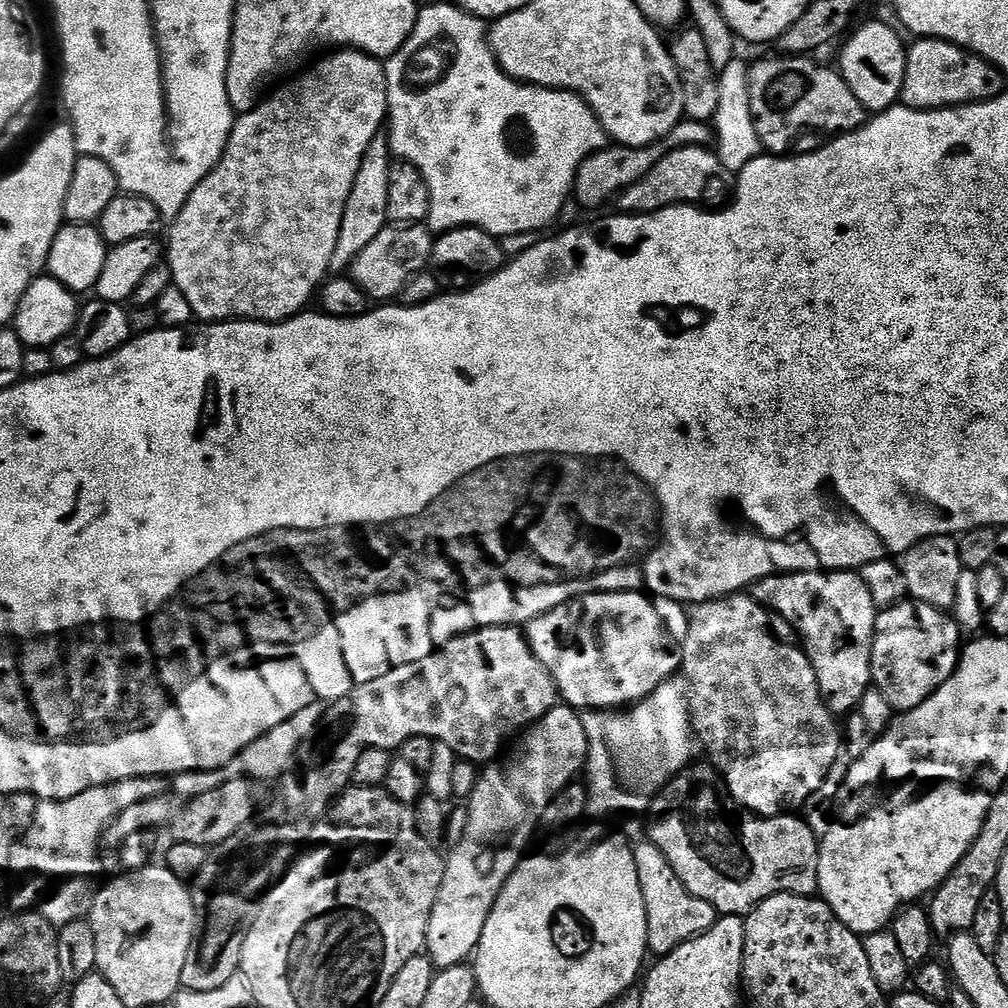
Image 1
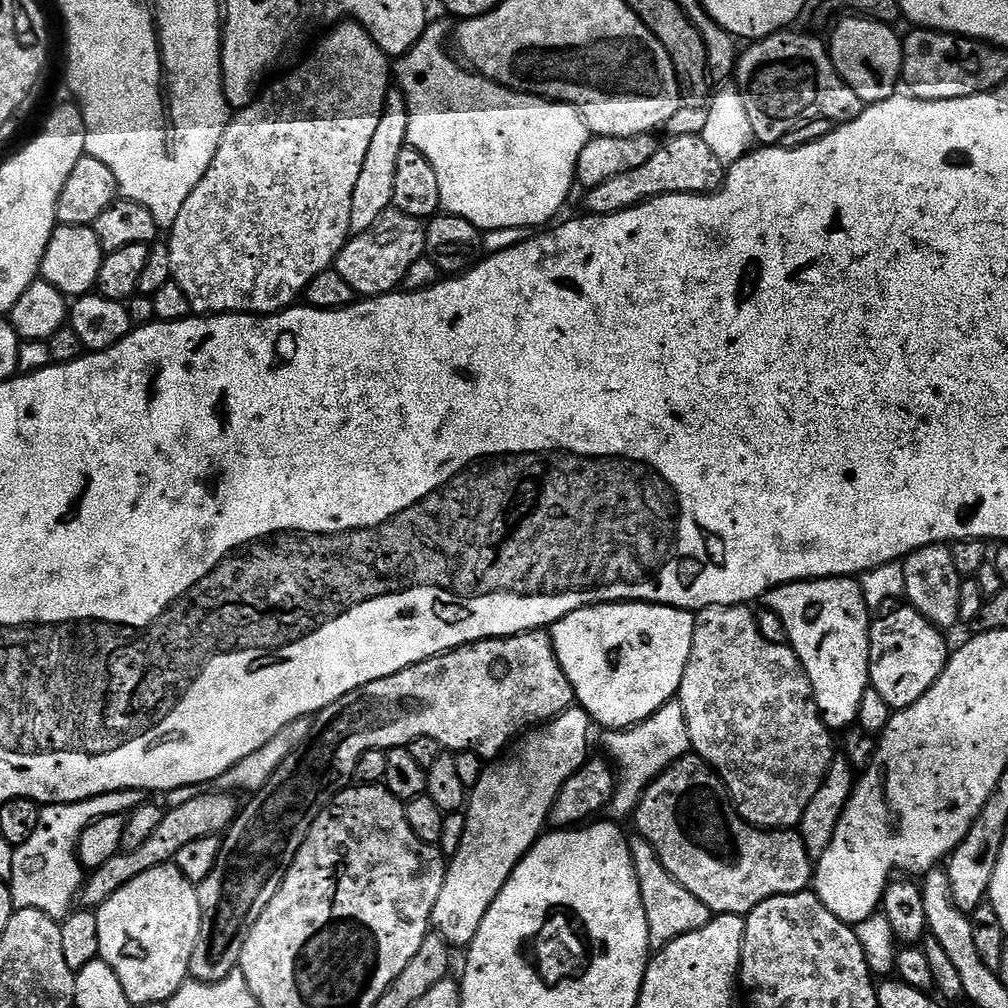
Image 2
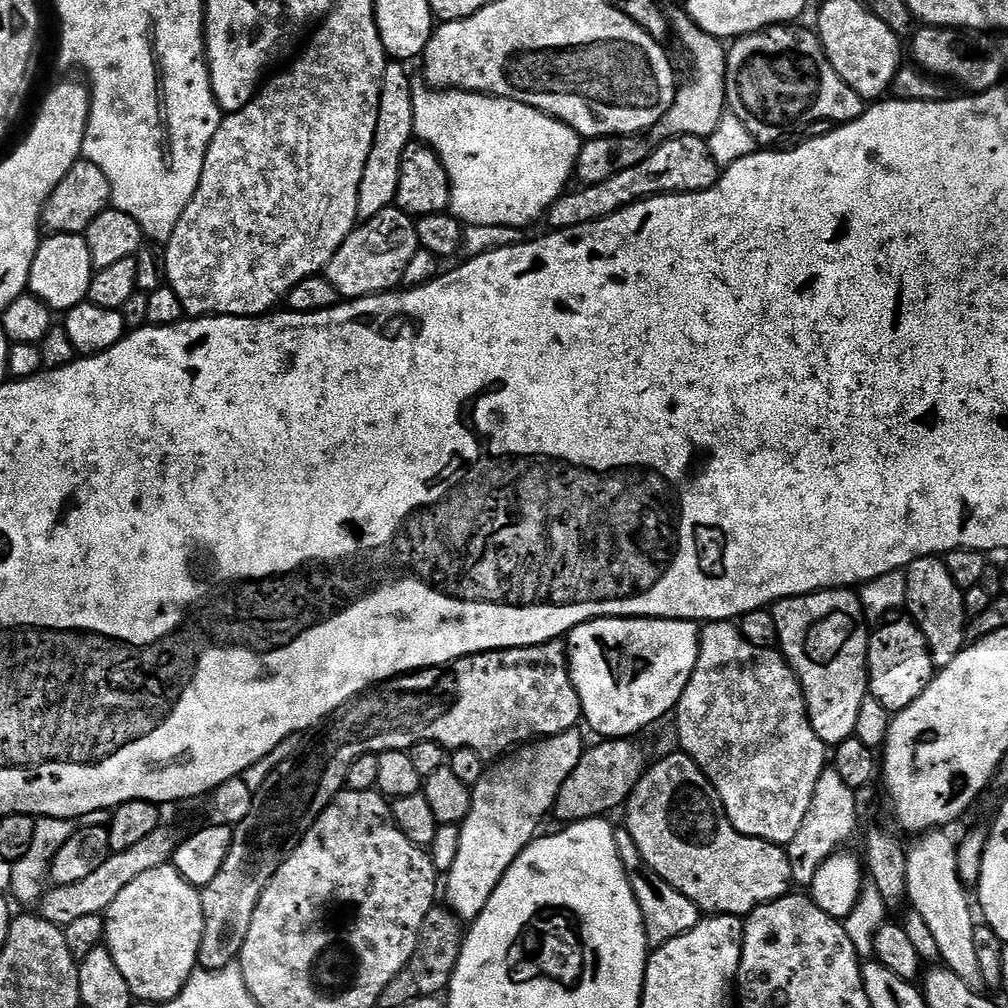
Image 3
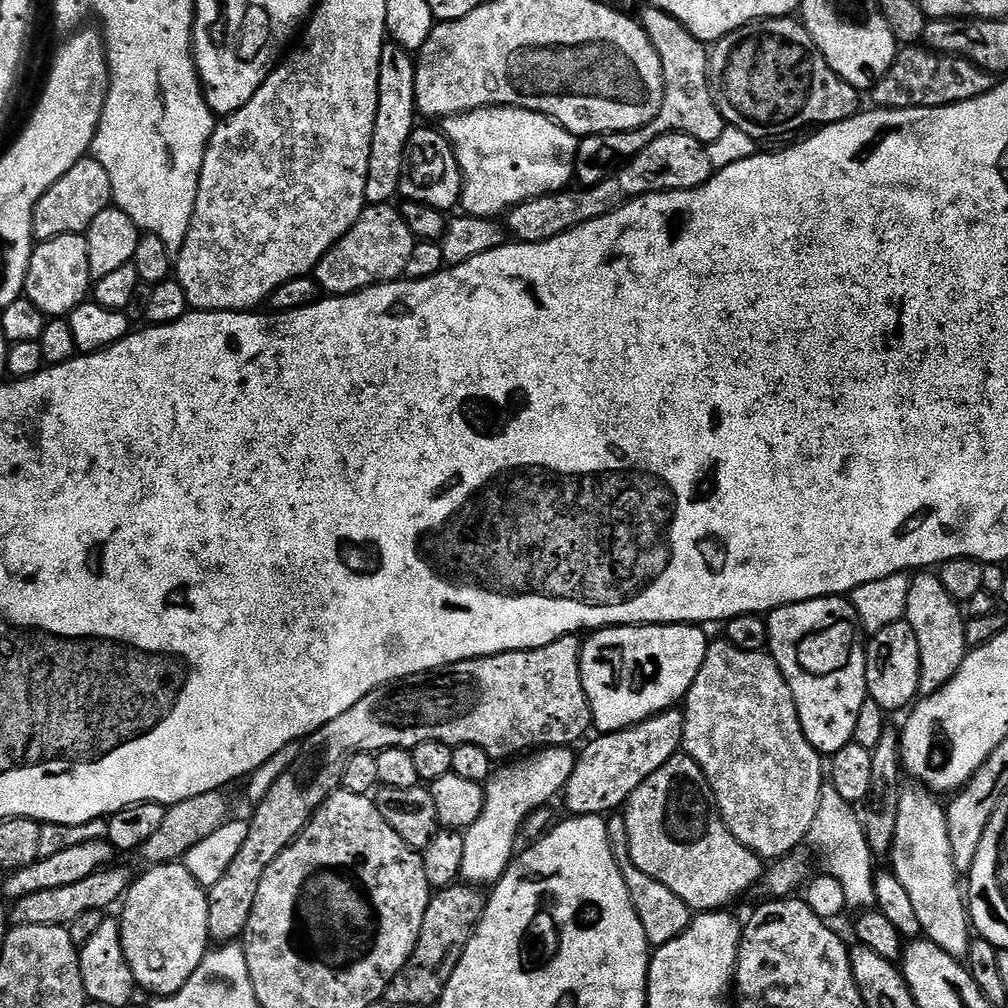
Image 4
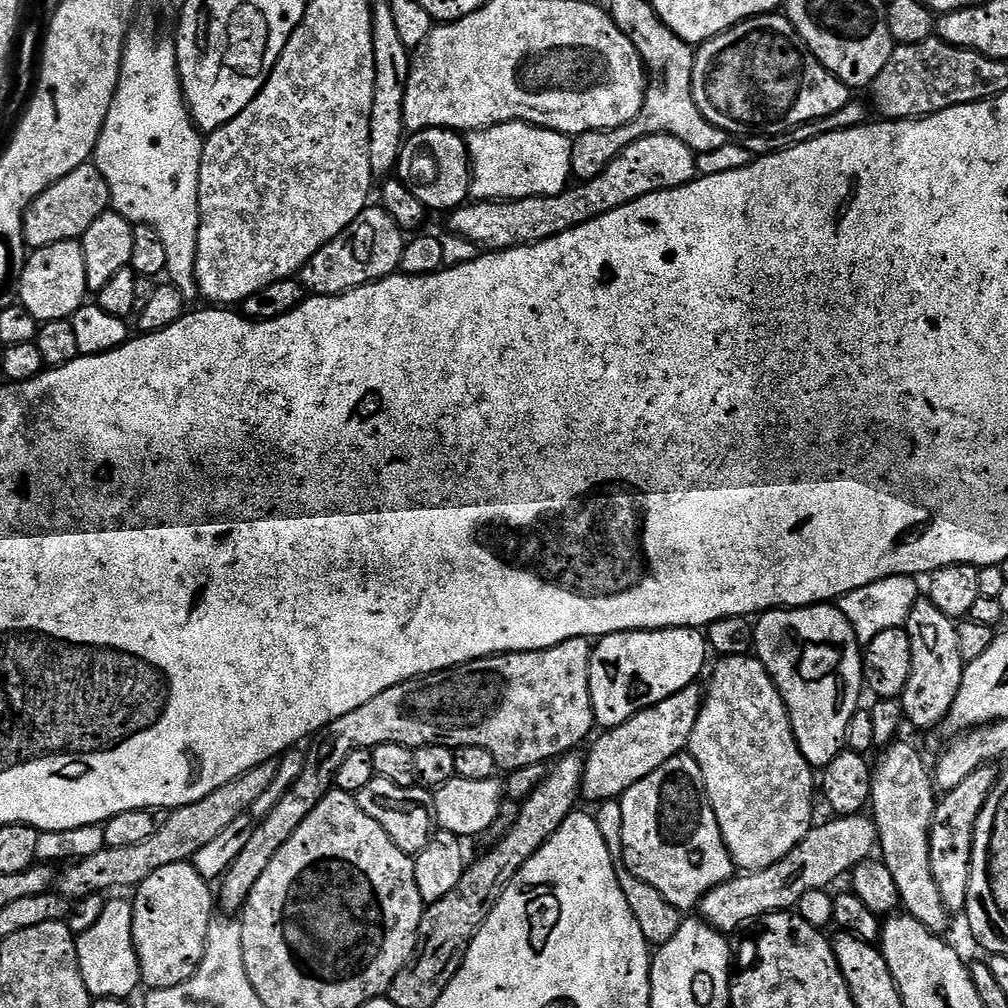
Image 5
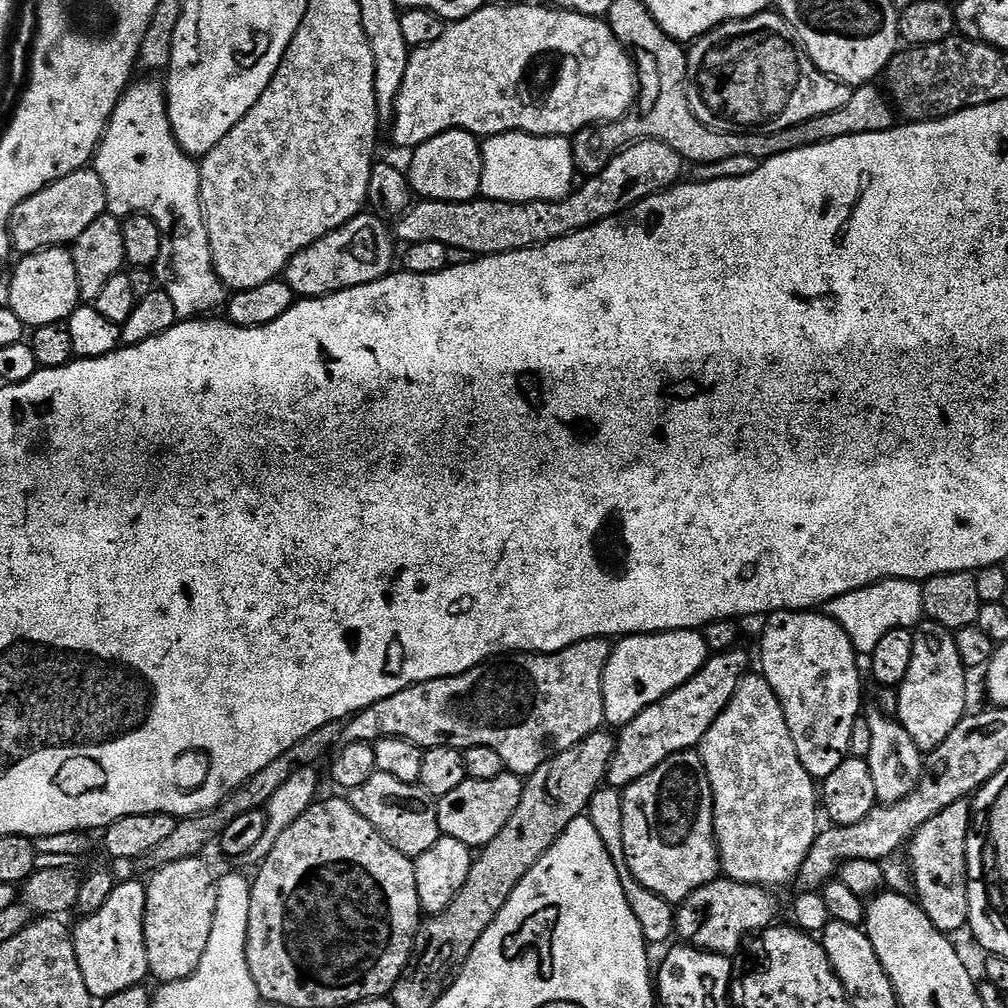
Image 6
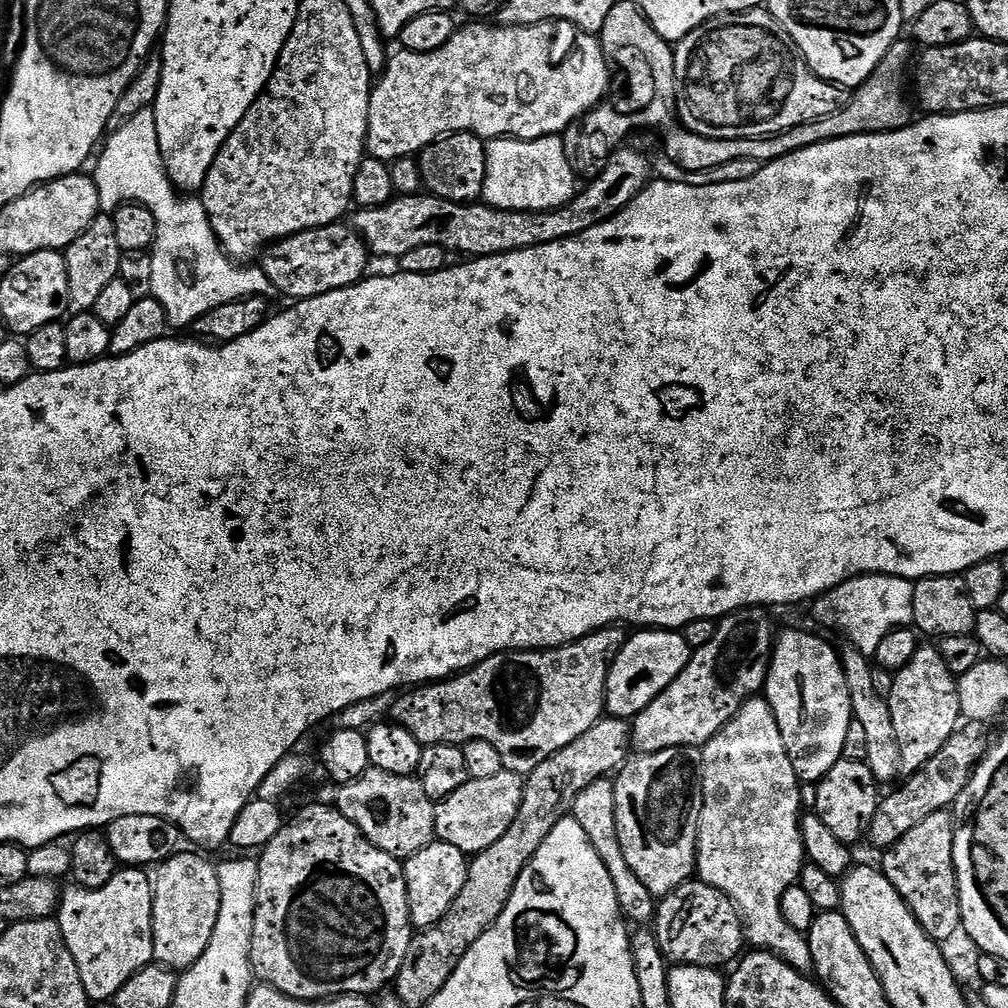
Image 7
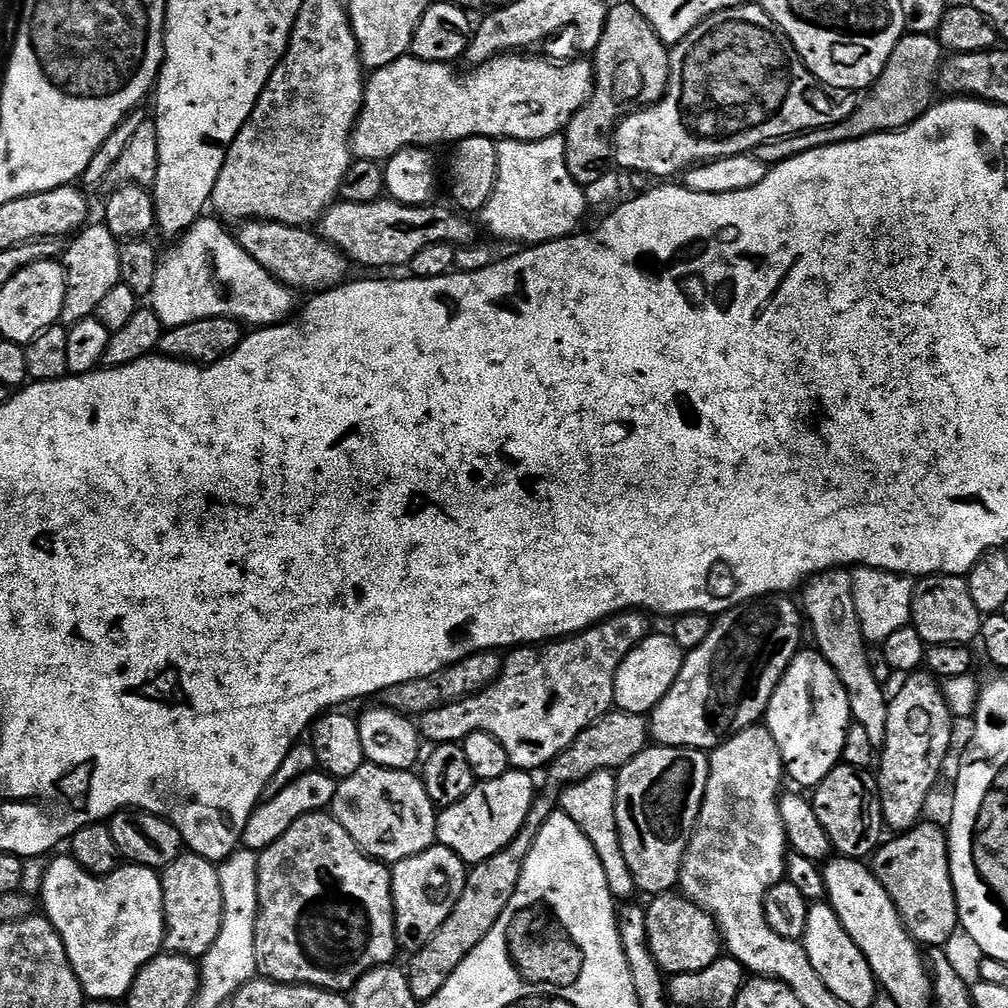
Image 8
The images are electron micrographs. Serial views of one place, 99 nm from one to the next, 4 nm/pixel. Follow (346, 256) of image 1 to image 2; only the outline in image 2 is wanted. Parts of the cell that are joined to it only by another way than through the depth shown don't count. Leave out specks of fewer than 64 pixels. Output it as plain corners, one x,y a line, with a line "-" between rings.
398,90
389,91
384,103
382,118
378,118
378,127
370,150
366,153
366,162
362,162
362,174
358,174
358,183
354,185
354,199
350,202
350,226
353,233
369,232
382,218
382,214
392,208
394,198
394,173
398,167
398,154
407,145
408,107
404,95

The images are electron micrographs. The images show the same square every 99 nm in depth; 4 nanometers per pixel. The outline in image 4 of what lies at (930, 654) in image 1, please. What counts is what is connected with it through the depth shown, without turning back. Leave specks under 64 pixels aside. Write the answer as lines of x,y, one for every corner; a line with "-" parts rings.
907,622
886,626
886,630
875,633
867,641
866,686
870,699
878,702
878,706
882,706
888,714
899,708
907,709
920,696
918,638
914,638
914,630
910,630

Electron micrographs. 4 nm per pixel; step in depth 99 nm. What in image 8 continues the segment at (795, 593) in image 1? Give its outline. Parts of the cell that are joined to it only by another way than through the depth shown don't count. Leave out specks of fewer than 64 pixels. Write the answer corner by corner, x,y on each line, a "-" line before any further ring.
815,650
797,652
786,674
778,682
778,690
774,690
774,698
770,698
770,706
766,713
766,727
770,730
774,742
778,742
787,779
801,784
796,785
801,789
815,790
824,781
826,774
830,774
830,770
834,770
837,764
841,763
848,727
853,722
848,695
838,674
834,674
830,662
826,662
826,658

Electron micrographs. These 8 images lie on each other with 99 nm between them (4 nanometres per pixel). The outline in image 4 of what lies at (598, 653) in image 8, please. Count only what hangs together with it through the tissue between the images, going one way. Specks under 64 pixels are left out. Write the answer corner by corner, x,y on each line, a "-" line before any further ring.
569,634
558,638
553,644
547,644
541,648
527,648
521,652
499,652
493,656
479,656
473,660
463,660
457,664
447,664
446,667
438,668
434,672
407,676
405,680
389,682
382,685
381,688
375,688
370,694
366,694
366,698
354,702
354,706
350,706
350,710
346,710
346,714
338,714
338,718
322,725
313,736
308,737
300,744
301,756
294,762
294,766
290,766
290,770
286,770
286,774
282,774
282,778
278,778
278,782
274,782
274,786
270,786
270,794
266,794
266,798
262,798
262,802
255,805
253,812
256,813
250,816
248,820
248,833
246,834
246,842
242,845
242,850
238,850
234,862
230,862
230,867
226,869
226,874
222,874
221,880
214,882
214,886
207,889
208,909
210,910
209,937
220,946
239,941
243,937
246,926
250,922
250,910
254,910
254,897
258,894
258,882
262,882
262,874
266,874
266,866
270,866
270,862
274,862
274,858
278,858
278,854
282,854
282,850
289,848
299,838
300,831
312,821
312,816
324,805
326,798
340,788
340,779
346,770
346,762
350,762
350,758
354,758
354,754
359,752
375,754
387,748
407,748
411,750
414,746
418,746
418,742
434,742
437,740
443,744
453,746
457,744
482,746
482,750
486,750
486,754
490,754
493,762
504,762
509,758
516,758
521,754
528,754
541,748
566,748
579,745
589,735
589,733
587,734
588,728
590,732
593,727
592,707
588,704
588,695
582,686
582,674
580,673
581,643
582,640
579,635

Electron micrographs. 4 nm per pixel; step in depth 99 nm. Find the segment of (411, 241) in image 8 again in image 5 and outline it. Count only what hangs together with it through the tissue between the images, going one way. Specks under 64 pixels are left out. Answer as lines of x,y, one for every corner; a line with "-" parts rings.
644,136
638,142
626,146
602,174
593,180
585,180
575,186
569,186
557,196
527,196
521,200
476,200
475,202
465,203
455,209
447,217
447,231
454,235
468,239
477,244
484,250
503,250
506,248
521,248
527,244
537,244
543,240
554,238
571,228
582,226
602,214
610,214
610,210
618,210
618,206
626,206
646,194
654,194
662,190
670,190
678,186
686,186
692,180
697,179
696,171
697,153
686,146
676,136

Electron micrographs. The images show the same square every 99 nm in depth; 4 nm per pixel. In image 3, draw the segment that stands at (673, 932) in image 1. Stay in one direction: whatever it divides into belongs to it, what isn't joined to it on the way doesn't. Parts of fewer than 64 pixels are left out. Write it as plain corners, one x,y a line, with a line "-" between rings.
623,826
616,828
616,841
618,842
618,854
622,858
622,866
628,871
628,881
634,890
634,898
642,910
649,949
655,950
666,946
666,942
674,938
682,938
682,934
694,930
694,926
698,926
702,919
702,913
697,904
690,902
686,894
674,890
674,886
666,882
666,878
659,876
645,862
634,838
630,838
627,828

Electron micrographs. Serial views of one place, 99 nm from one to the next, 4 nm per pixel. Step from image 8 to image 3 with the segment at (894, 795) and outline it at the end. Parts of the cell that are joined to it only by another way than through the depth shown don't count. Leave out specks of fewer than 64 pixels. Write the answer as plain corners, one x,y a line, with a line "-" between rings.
923,556
918,558
914,563
909,564
907,569
908,581
906,582
906,612
913,624
918,626
918,630
926,638
926,646
932,655
933,665
937,669
950,666
954,658
966,646
968,640
968,621
970,619
966,606
964,605
964,592
950,578
950,570
946,570
943,559
938,556

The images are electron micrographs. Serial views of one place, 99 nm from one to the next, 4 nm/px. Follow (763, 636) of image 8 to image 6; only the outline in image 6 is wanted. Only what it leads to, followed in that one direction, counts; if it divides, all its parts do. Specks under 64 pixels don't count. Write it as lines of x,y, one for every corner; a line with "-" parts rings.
741,650
709,655
704,665
685,684
678,686
657,704
623,725
616,736
616,749
608,766
606,784
609,788
628,788
638,778
649,776
667,756
695,749
710,730
718,714
727,706
740,679
749,671
748,656

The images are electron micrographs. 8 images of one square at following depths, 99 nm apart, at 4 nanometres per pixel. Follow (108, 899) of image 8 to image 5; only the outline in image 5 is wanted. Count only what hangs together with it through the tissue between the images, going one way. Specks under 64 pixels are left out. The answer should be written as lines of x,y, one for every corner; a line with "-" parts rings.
109,899
102,910
102,918
90,926
82,935
76,937
78,950
78,966
82,970
82,982
86,982
86,990
93,998
118,998
124,1000
135,990
141,987
140,963
134,946
134,914
132,913
132,900

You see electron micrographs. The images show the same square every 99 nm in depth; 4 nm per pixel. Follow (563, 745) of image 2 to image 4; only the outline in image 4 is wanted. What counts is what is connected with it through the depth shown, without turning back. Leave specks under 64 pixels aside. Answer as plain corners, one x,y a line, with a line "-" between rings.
571,747
541,748
493,771
484,785
482,814
478,822
474,822
464,832
460,875
467,883
473,886
492,886
504,877
517,851
516,839
520,836
520,827
527,822
531,812
538,811
543,804
550,803
555,796
557,799
563,793
576,765
576,757
577,753

